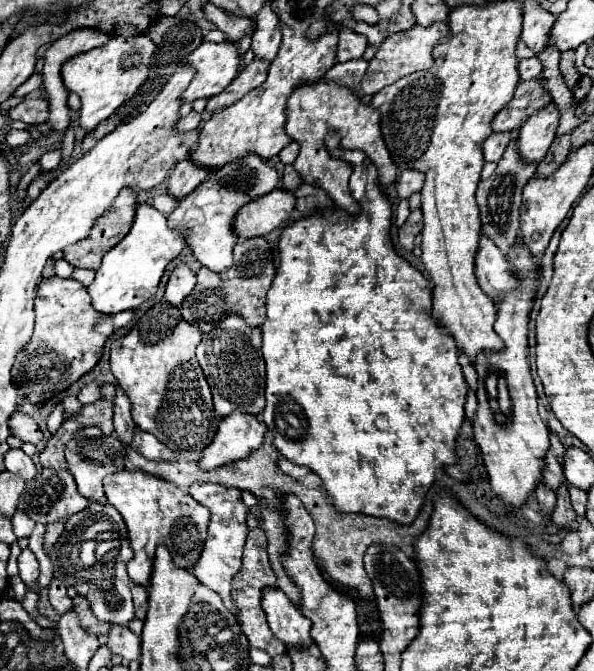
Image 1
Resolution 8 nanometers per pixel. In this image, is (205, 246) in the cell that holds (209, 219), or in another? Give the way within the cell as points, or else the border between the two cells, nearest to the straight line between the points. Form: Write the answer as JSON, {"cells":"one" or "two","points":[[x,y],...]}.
{"cells":"one","points":[[214,233]]}

